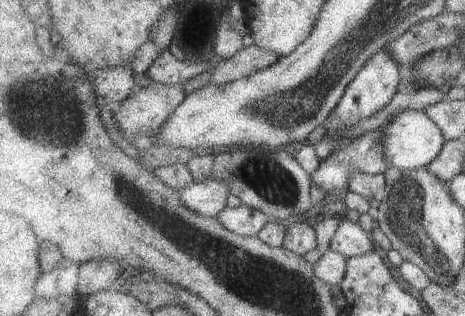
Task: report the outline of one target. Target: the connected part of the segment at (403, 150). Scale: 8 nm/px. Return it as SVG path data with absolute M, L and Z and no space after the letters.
M409 109L395 116L389 124L381 128L381 144L383 156L391 164L404 170L413 170L431 164L441 154L447 138L438 124L435 124L425 110Z

